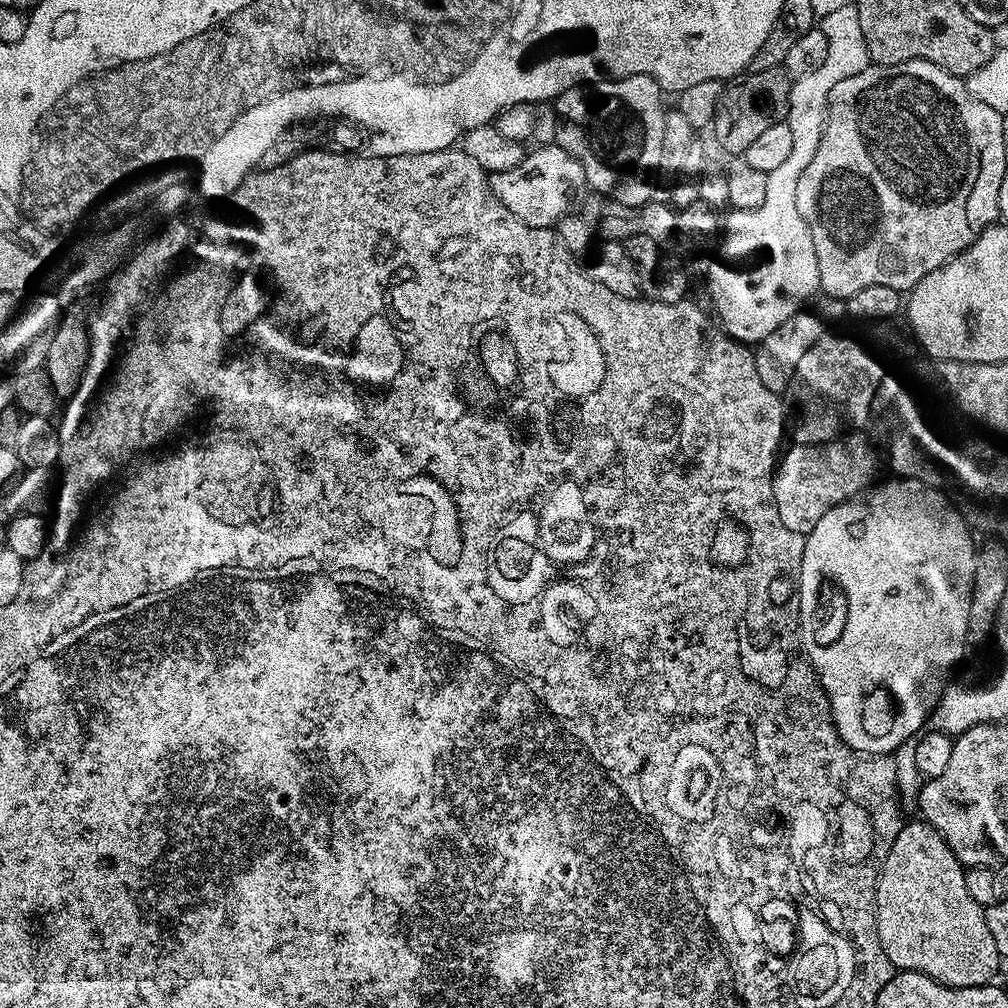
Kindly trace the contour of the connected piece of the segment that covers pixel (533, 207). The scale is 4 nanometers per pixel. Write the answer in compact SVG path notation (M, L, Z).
M551 143L533 152L531 149L514 170L493 172L488 177L488 186L498 202L502 202L518 222L526 222L531 228L552 228L563 216L569 215L572 195L582 191L586 183L584 167L578 157L569 154L559 143Z

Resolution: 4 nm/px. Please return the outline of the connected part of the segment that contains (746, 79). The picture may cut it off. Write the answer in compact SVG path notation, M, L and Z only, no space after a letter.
M783 67L762 70L761 72L745 71L739 78L733 79L725 87L718 102L714 129L720 144L732 154L743 154L757 138L765 132L766 126L783 124L788 118L788 103L793 77Z

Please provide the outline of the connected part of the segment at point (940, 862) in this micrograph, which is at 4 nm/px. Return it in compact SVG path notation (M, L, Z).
M916 818L913 824L905 823L901 827L898 838L894 838L894 846L890 846L890 852L886 854L886 858L883 860L880 876L876 879L876 925L878 926L878 938L882 942L883 953L886 954L886 958L890 958L893 969L923 972L924 975L932 980L938 981L942 985L948 985L951 988L969 988L970 986L986 985L996 978L994 976L999 970L1000 964L1002 964L1002 957L998 954L998 946L995 946L994 938L991 937L983 905L971 898L970 892L966 889L965 874L965 867L946 846L946 842L938 834L938 830L934 830L920 818Z

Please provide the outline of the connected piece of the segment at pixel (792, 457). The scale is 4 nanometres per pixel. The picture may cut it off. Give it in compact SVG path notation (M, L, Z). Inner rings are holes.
M841 434L835 440L823 444L797 444L779 457L772 477L774 502L778 506L778 518L786 530L806 534L818 526L822 514L834 506L855 500L877 483L876 471L880 460L876 448L860 434Z

